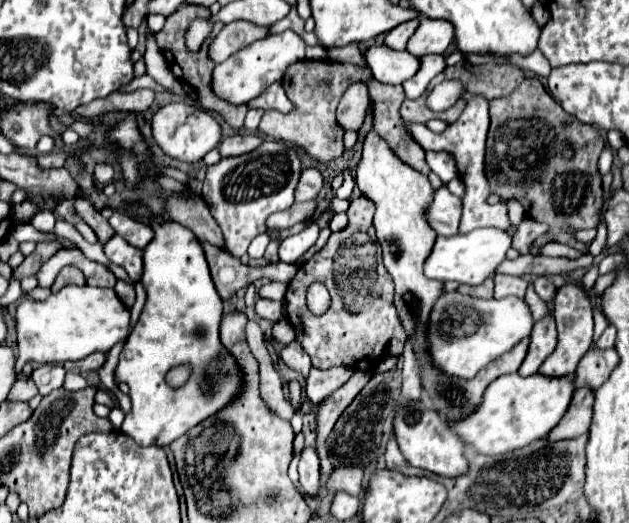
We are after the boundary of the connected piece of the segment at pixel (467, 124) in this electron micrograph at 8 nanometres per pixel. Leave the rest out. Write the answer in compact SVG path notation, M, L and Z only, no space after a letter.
M469 94L463 114L453 124L449 124L447 130L443 130L441 134L427 130L424 124L407 124L411 136L425 148L425 151L443 151L455 156L457 168L461 172L461 180L465 184L463 218L461 218L461 226L459 226L459 232L463 232L463 234L467 234L475 228L501 228L501 230L505 230L511 226L505 206L489 206L487 204L489 186L487 186L487 176L485 176L485 166L483 166L483 162L485 162L485 138L487 138L487 130L489 130L487 106L489 106L489 102L483 96Z

